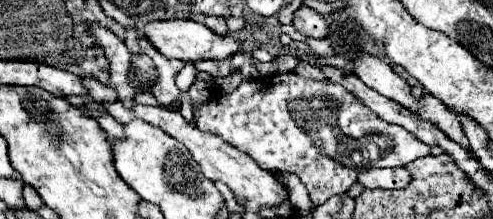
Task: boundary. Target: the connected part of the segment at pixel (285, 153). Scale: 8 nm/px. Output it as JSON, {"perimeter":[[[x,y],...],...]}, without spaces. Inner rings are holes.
{"perimeter":[[[281,73],[281,75],[261,77],[255,81],[245,81],[231,95],[221,95],[213,91],[211,99],[195,113],[195,117],[197,117],[197,127],[201,131],[221,135],[221,139],[245,151],[259,167],[265,167],[265,171],[271,173],[291,171],[299,175],[313,203],[325,203],[331,195],[347,193],[347,189],[357,181],[357,175],[367,167],[403,167],[419,157],[429,155],[429,147],[421,143],[413,133],[409,133],[399,125],[391,125],[379,119],[345,87],[331,81],[319,83],[307,77],[299,77],[297,73]]]}

